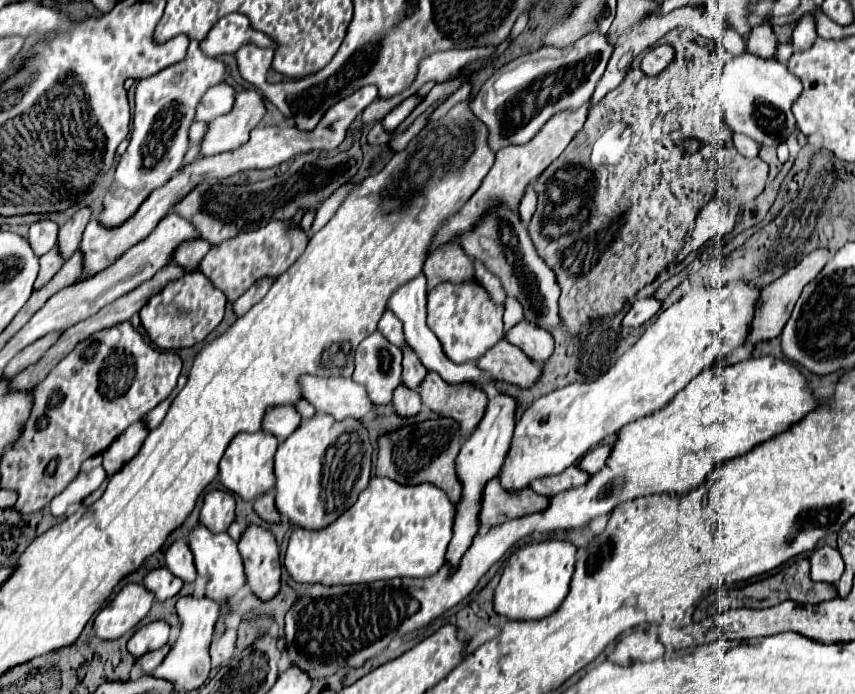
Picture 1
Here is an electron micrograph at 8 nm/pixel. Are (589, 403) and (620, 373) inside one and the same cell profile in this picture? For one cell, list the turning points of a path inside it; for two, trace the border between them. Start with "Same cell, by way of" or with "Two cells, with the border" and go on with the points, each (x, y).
Same cell, by way of (604, 386)

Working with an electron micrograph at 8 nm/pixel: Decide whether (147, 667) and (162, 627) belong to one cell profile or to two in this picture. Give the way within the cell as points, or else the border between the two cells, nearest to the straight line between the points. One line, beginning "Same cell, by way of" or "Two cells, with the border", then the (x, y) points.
Two cells, with the border (136, 659), (140, 658), (143, 654), (151, 652), (151, 650), (161, 649), (163, 648), (163, 646), (166, 646), (168, 643), (171, 643)

